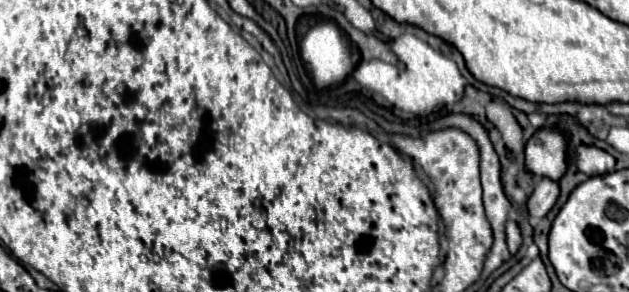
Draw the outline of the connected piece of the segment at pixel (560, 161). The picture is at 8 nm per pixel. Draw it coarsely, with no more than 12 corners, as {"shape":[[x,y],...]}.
{"shape":[[542,127],[524,147],[526,171],[560,181],[564,131]]}

